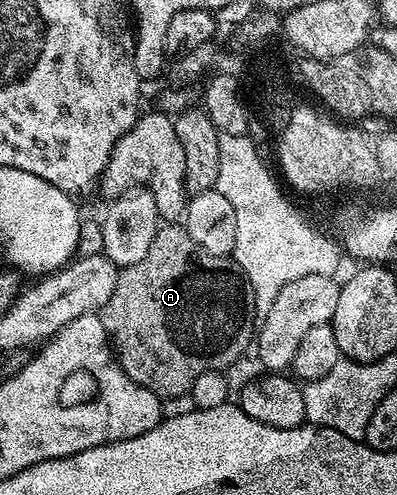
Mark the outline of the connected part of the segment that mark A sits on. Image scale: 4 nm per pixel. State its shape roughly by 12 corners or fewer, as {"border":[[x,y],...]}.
{"border":[[157,230],[98,314],[162,401],[254,339],[247,279]]}

